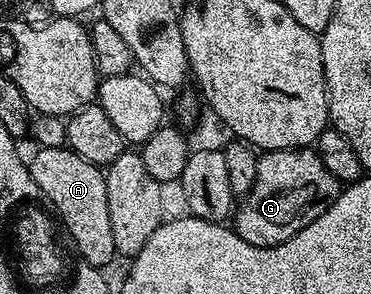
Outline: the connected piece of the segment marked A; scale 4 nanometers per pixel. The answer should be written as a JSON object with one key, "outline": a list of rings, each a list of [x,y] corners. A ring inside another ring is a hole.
{"outline":[[[67,146],[56,149],[38,147],[35,152],[35,155],[28,159],[30,176],[32,181],[36,181],[36,185],[40,185],[44,197],[54,208],[73,250],[94,267],[106,269],[106,266],[116,259],[116,252],[112,241],[112,220],[108,217],[108,189],[103,168],[84,161],[84,157],[80,157]]]}

